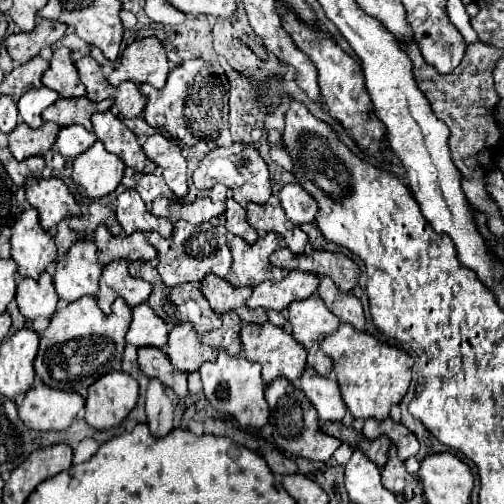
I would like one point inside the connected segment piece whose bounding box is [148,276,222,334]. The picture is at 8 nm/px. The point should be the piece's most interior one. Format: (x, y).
(185, 303)

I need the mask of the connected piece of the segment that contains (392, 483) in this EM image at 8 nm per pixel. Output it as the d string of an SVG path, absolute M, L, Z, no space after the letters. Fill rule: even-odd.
M394 444L390 446L388 462L386 462L384 470L382 470L382 484L384 484L384 488L388 488L390 492L394 492L394 494L398 494L398 496L404 496L406 500L410 500L410 498L414 496L414 486L418 484L418 478L406 472L406 466L404 466L404 462L398 458Z

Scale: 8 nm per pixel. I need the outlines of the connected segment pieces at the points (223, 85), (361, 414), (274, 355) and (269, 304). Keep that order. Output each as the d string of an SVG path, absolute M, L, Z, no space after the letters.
M186 60L168 74L164 88L158 90L150 84L142 84L140 92L148 98L144 120L152 128L166 130L184 146L194 146L200 140L212 142L228 126L228 78L220 64Z
M340 324L334 334L324 336L320 340L320 348L334 360L342 400L354 418L384 420L390 416L390 408L408 392L412 380L412 358L404 350L388 346L350 324Z
M270 322L266 324L244 324L240 330L240 340L242 340L242 350L246 360L262 364L262 380L270 384L278 376L286 376L288 380L296 380L302 376L306 368L306 350L302 344L298 344L284 328L274 326Z
M292 270L282 282L262 282L254 288L248 298L250 308L266 308L266 310L284 310L294 300L306 300L318 288L318 276L312 272Z

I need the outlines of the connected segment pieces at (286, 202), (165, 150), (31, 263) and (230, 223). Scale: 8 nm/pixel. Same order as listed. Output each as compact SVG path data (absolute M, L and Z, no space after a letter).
M296 182L286 184L278 196L282 200L282 208L286 210L286 218L290 222L294 222L294 224L314 222L318 204L314 204L314 198L300 184L296 184Z
M154 134L144 142L142 150L152 162L156 162L162 168L162 174L164 174L168 188L178 198L186 196L186 192L188 192L186 158L180 154L178 144L174 140L164 138L162 134Z
M26 208L16 220L10 244L20 276L38 278L48 268L48 264L56 260L54 238L42 230L38 212L34 208Z
M232 196L226 198L226 212L220 216L220 222L224 224L224 228L230 234L240 236L246 242L254 244L258 240L258 232L254 228L250 228L248 220L246 220L246 210L238 202L234 202Z

